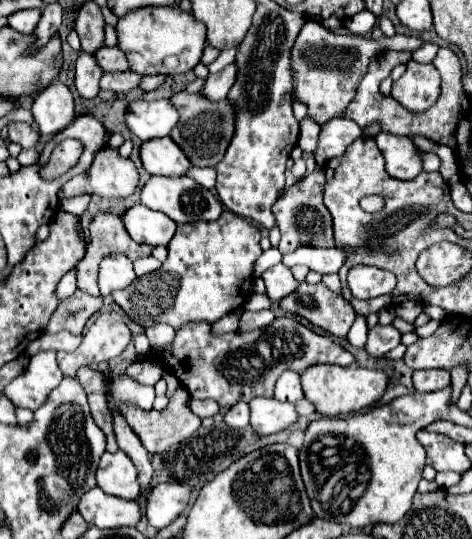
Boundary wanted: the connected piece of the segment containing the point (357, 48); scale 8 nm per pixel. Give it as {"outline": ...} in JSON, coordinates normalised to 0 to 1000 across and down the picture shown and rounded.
{"outline":[[[653,37],[631,63],[623,82],[619,111],[623,111],[623,178],[653,197],[653,212],[674,226],[686,230],[691,223],[712,219],[733,204],[742,186],[754,174],[754,163],[775,137],[775,122],[784,104],[816,93],[869,93],[877,96],[894,85],[890,71],[877,67],[809,67],[805,74],[771,71],[771,67],[716,67],[678,48],[669,37]]]}

